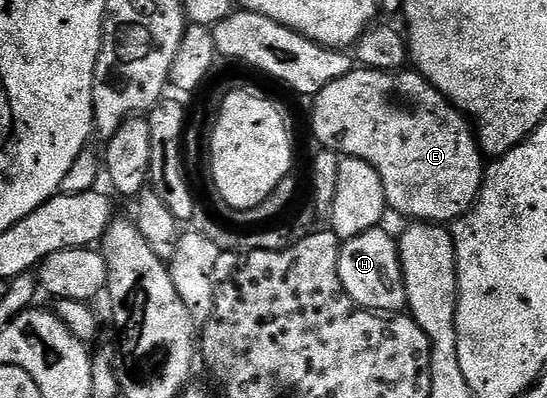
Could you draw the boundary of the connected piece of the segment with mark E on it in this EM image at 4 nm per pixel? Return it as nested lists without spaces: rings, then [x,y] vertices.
[[[352,69],[348,75],[341,77],[337,81],[333,81],[329,85],[325,85],[325,89],[321,89],[319,94],[314,96],[313,102],[315,103],[311,107],[311,131],[315,134],[315,139],[320,144],[320,148],[326,149],[328,151],[335,152],[336,155],[340,157],[346,157],[349,159],[360,159],[365,161],[369,165],[373,165],[373,169],[377,169],[377,173],[381,177],[383,182],[383,188],[385,189],[385,197],[387,198],[387,206],[392,212],[396,211],[399,215],[408,215],[408,220],[411,221],[422,221],[424,223],[438,223],[440,225],[450,224],[452,221],[459,219],[461,216],[466,215],[470,211],[472,205],[474,205],[475,200],[479,197],[479,190],[483,187],[483,176],[485,174],[485,156],[480,148],[479,141],[477,138],[476,128],[473,126],[472,120],[468,116],[464,115],[462,111],[457,110],[453,104],[451,104],[450,99],[445,98],[437,88],[429,82],[425,76],[420,75],[418,71],[414,69],[404,69],[402,71],[368,71],[366,69]]]

